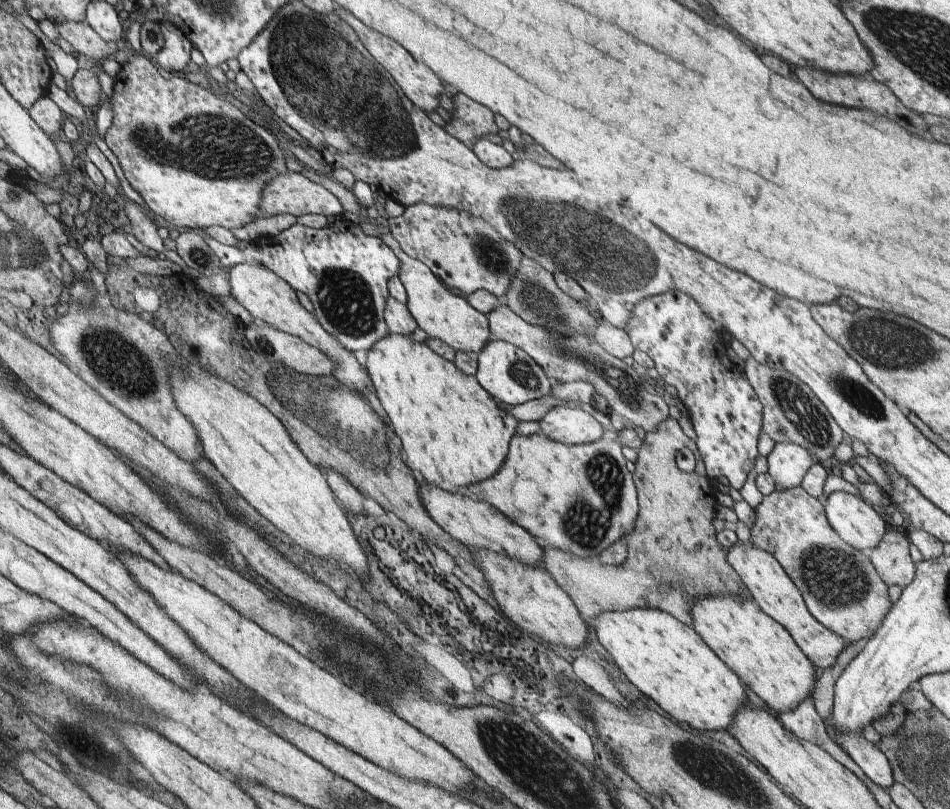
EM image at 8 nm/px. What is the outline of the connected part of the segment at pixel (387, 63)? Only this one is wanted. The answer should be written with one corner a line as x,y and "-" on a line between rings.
338,8
338,10
334,10
334,13
353,27
358,38
362,39
362,42
368,47
370,54
373,54
374,58
377,58
378,62
381,62
382,66
386,67
387,72
391,74
391,77
394,78
402,92
412,101
412,104
415,104
427,114
438,108
438,95
442,94
444,88
442,82
436,78
436,74
432,72
429,66
422,63
418,64
402,46
398,46
398,42
394,42
392,38
388,38
385,34
366,26
366,23
354,18
352,12

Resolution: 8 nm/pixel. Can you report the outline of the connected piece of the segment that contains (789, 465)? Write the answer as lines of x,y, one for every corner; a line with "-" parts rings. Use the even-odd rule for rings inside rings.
788,441
775,443
767,456
769,473
775,484
782,484
786,489
800,487
804,475
814,463
816,460
811,452

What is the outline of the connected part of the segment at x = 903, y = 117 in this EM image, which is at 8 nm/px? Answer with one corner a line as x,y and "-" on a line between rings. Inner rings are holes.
795,67
796,76
800,78
800,82
822,102
830,102
830,104
838,104
838,106
852,106
852,108
866,108
874,110
882,116
892,118
896,124
900,124
902,128
906,128
910,134
916,132
924,132
926,136
928,125
913,110
906,108
898,100
898,97
886,85
878,82
869,72
861,75
853,75
852,73
836,74
830,71
823,71
812,67

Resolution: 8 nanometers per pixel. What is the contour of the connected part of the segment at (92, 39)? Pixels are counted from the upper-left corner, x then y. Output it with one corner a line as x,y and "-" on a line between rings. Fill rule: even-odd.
66,21
56,24
56,27
60,36
70,42
79,54
86,54
98,63
104,59
112,58
121,46
114,41
104,40
86,22

